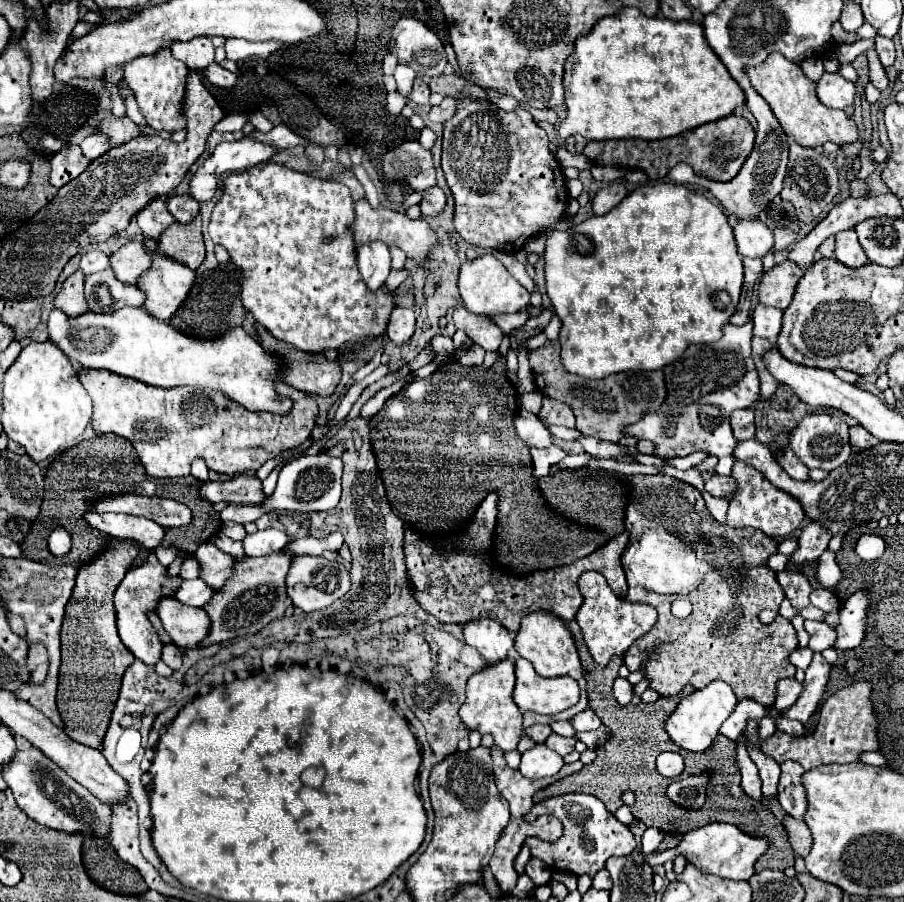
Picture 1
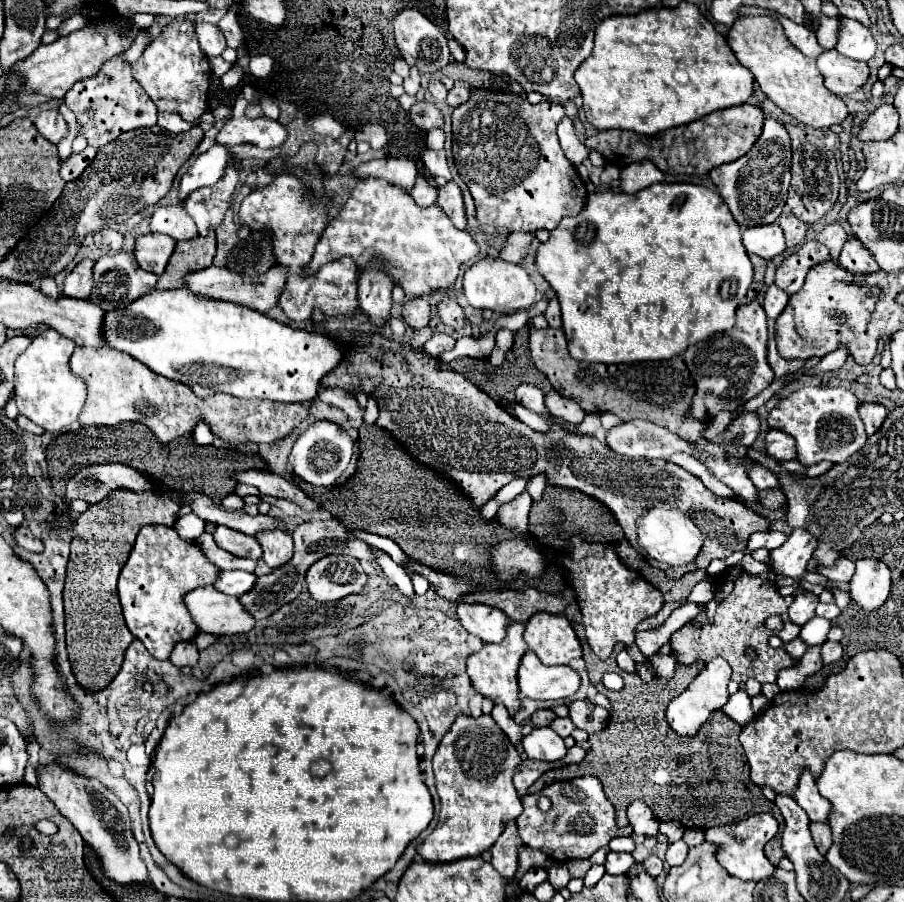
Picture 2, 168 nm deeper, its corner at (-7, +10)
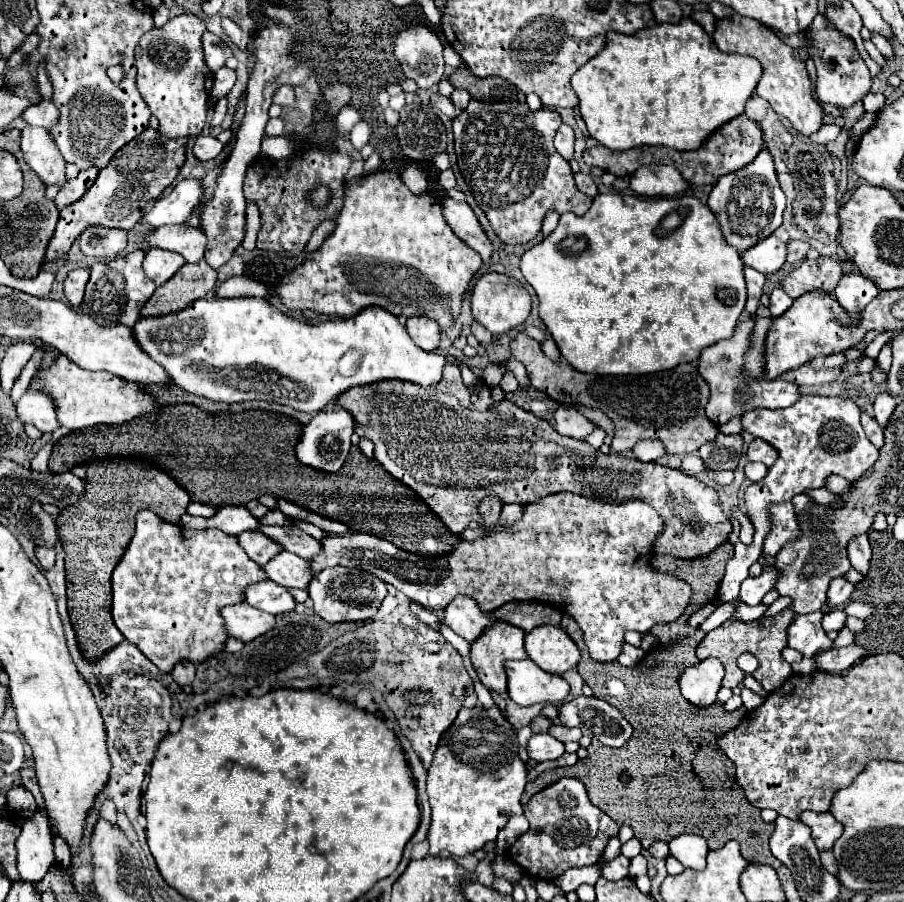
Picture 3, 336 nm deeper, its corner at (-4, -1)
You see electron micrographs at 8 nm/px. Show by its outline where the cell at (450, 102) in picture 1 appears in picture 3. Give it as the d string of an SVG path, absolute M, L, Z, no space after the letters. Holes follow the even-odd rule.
M454 89L454 93L450 95L450 99L452 99L452 103L454 103L454 107L456 107L458 111L464 111L464 109L468 107L470 93L464 91L464 89Z

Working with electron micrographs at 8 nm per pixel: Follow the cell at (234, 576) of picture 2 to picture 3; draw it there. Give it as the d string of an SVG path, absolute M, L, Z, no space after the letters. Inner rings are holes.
M258 581L254 585L248 585L244 589L244 601L272 615L288 613L296 607L292 595L282 585L276 585L274 581Z

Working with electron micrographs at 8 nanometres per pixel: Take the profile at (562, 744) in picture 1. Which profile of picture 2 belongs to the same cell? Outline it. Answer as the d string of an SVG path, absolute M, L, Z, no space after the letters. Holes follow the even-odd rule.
M555 718L553 722L551 722L551 728L561 736L561 738L567 738L571 732L573 732L573 722L571 722L571 718Z

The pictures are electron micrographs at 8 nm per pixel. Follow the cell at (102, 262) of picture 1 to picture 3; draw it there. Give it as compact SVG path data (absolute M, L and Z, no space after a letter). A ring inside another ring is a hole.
M104 227L86 229L86 233L78 237L78 243L84 255L92 255L98 259L114 259L126 249L126 231Z

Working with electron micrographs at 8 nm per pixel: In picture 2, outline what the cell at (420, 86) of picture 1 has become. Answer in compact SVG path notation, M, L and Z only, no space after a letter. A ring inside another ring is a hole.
M431 80L431 82L429 82L429 92L431 92L431 96L433 96L437 102L445 102L445 98L447 98L447 88L445 88L443 82L439 82L439 80Z

